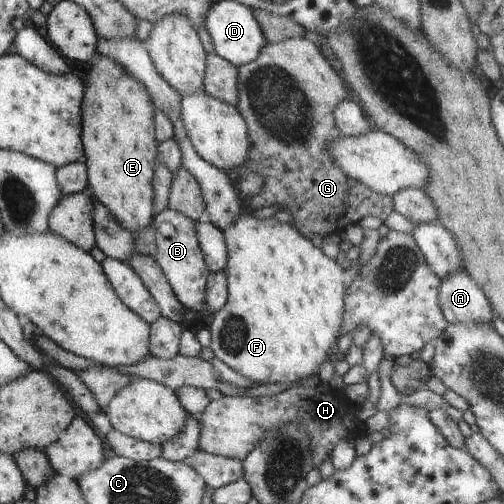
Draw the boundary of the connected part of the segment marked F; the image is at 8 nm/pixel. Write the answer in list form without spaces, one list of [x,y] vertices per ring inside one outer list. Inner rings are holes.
[[[241,214],[238,220],[232,223],[232,226],[228,226],[226,230],[223,230],[223,234],[228,250],[228,262],[224,270],[227,278],[228,294],[226,304],[214,313],[214,319],[210,324],[211,342],[209,347],[214,356],[218,360],[222,360],[236,373],[258,384],[274,384],[274,382],[288,384],[318,375],[321,365],[328,362],[332,354],[338,353],[338,336],[342,334],[341,324],[345,306],[344,295],[360,270],[360,262],[353,261],[348,269],[342,269],[335,259],[331,259],[322,249],[312,245],[310,239],[292,228],[290,223],[278,222],[274,217],[262,220],[262,218],[256,218],[256,216],[250,216],[250,214]]]

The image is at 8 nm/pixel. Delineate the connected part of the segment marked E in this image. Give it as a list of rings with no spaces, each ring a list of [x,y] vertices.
[[[96,55],[91,60],[88,82],[82,100],[82,144],[88,187],[96,202],[104,205],[126,230],[140,232],[151,226],[154,217],[153,174],[157,161],[154,111],[148,90],[110,56]]]

